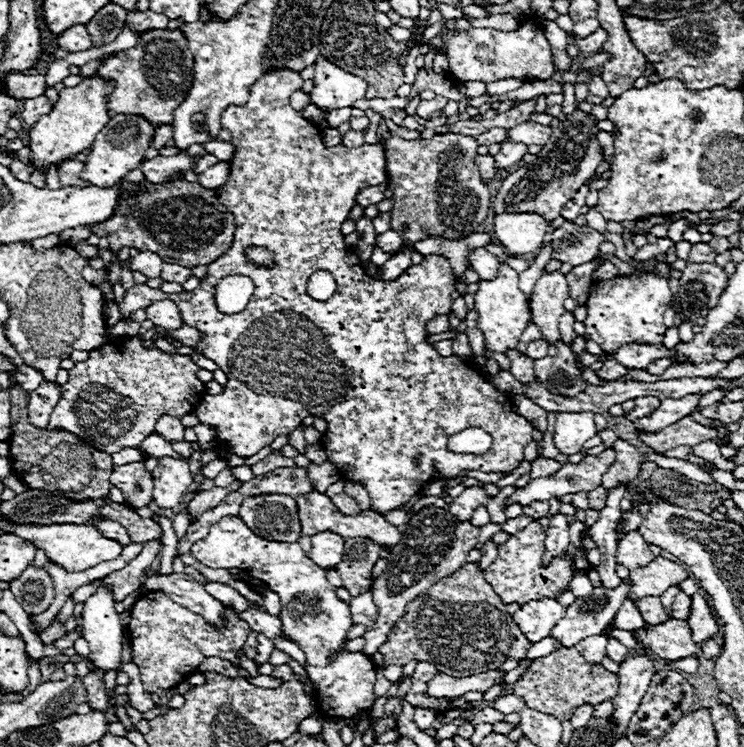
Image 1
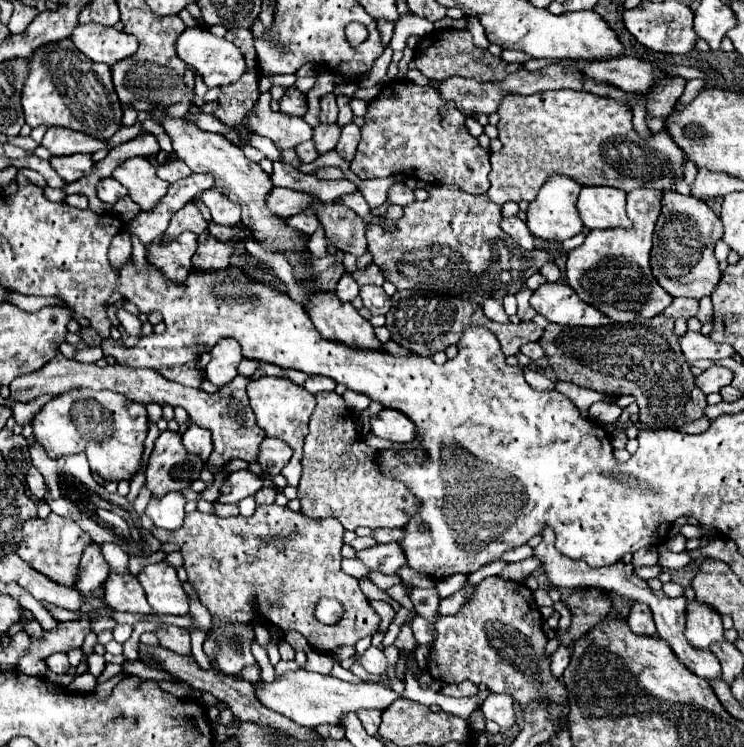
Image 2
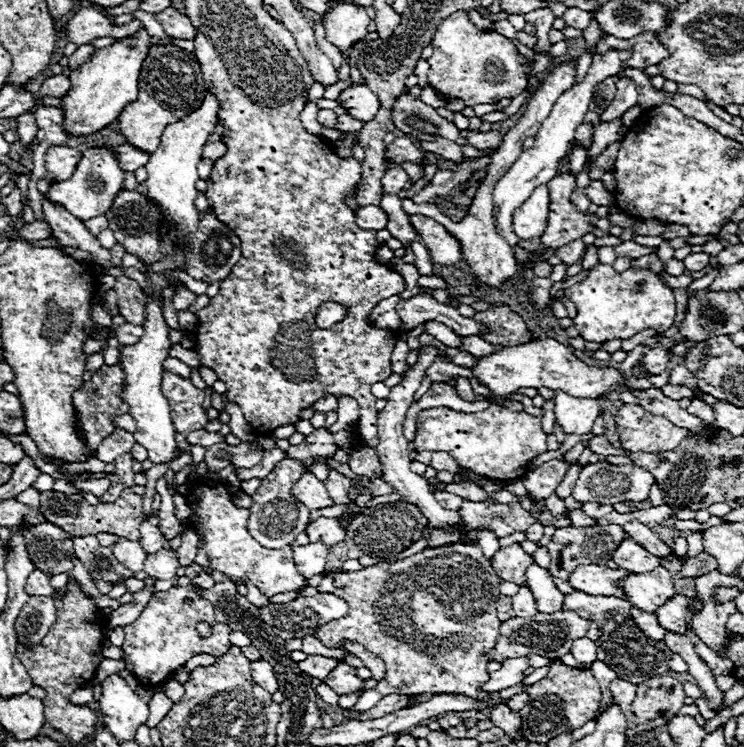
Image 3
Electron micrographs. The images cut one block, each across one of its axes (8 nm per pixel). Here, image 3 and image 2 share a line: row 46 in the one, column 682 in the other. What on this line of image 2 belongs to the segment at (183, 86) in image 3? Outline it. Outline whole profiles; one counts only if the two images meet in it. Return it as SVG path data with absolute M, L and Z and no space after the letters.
M548 90L532 96L508 96L500 106L500 122L498 134L502 142L502 150L494 152L492 172L490 172L490 190L488 196L496 204L504 202L532 202L546 182L546 178L554 172L568 174L582 186L614 186L624 192L632 192L636 188L656 188L662 192L674 190L674 180L684 176L686 156L674 144L674 140L666 134L652 134L650 138L640 138L632 126L632 112L626 104L618 104L618 100L606 100L604 96L594 96L590 92L574 92L574 90Z

